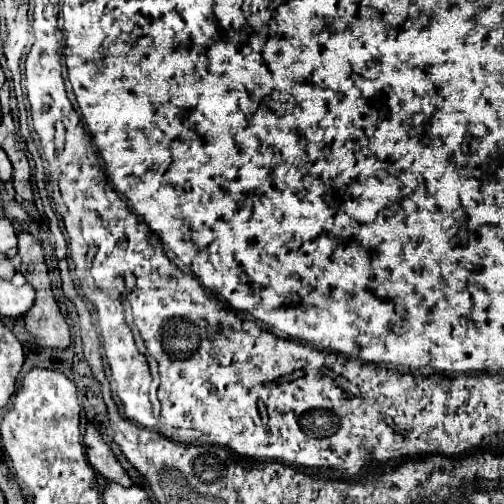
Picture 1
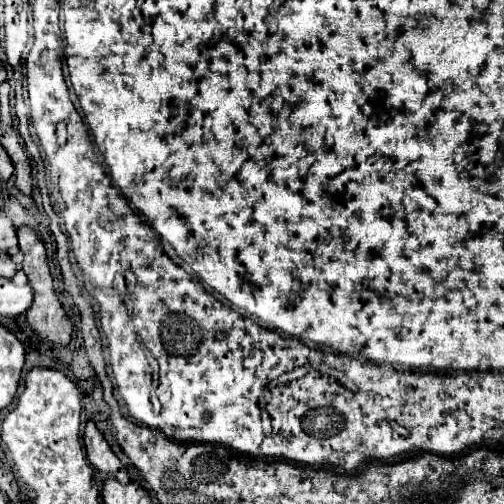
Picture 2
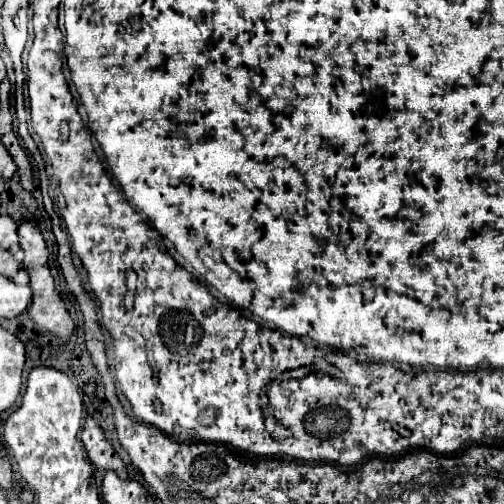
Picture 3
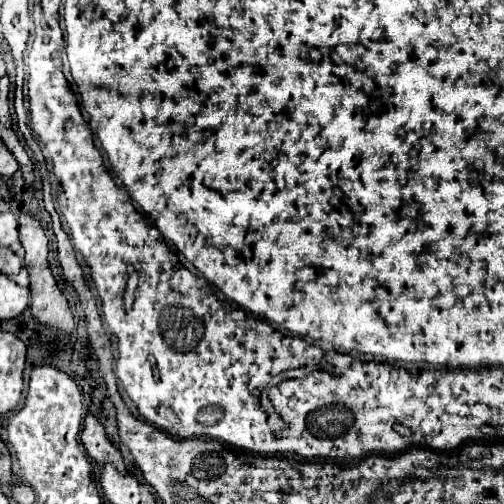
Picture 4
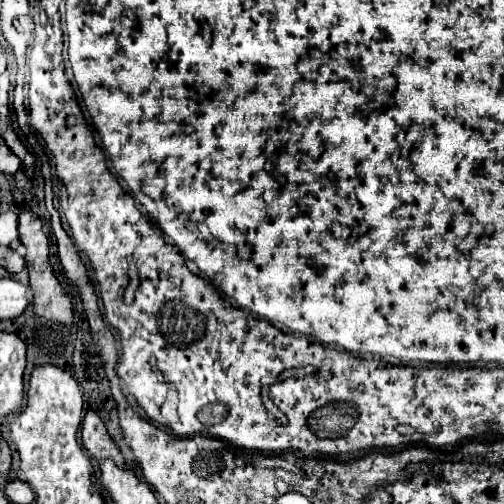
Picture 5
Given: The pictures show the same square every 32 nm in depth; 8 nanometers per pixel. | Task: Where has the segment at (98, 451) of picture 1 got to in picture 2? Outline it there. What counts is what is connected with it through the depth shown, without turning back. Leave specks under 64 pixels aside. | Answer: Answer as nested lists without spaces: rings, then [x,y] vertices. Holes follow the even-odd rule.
[[[92,420],[86,422],[82,440],[84,440],[84,446],[86,446],[88,460],[90,460],[90,464],[92,464],[96,470],[106,472],[106,474],[114,474],[116,480],[120,480],[122,484],[128,484],[126,468],[122,466],[120,458],[112,452],[110,444],[104,440],[102,432],[96,428],[96,424],[94,424]]]

